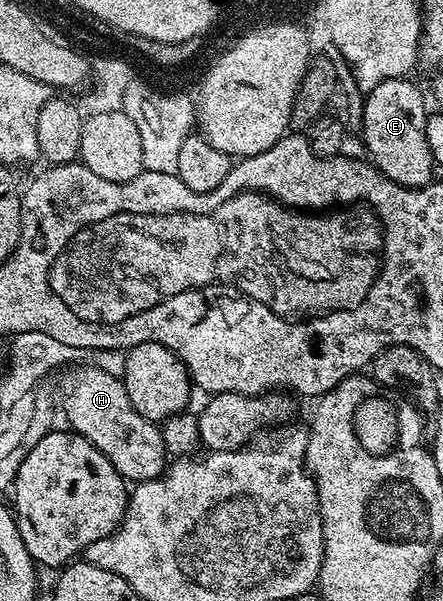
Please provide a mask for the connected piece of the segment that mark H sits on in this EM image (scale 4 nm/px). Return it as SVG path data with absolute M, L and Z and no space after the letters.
M82 367L66 381L64 413L71 430L102 451L121 477L130 483L160 477L168 466L168 452L159 426L137 412L123 380L98 367Z

